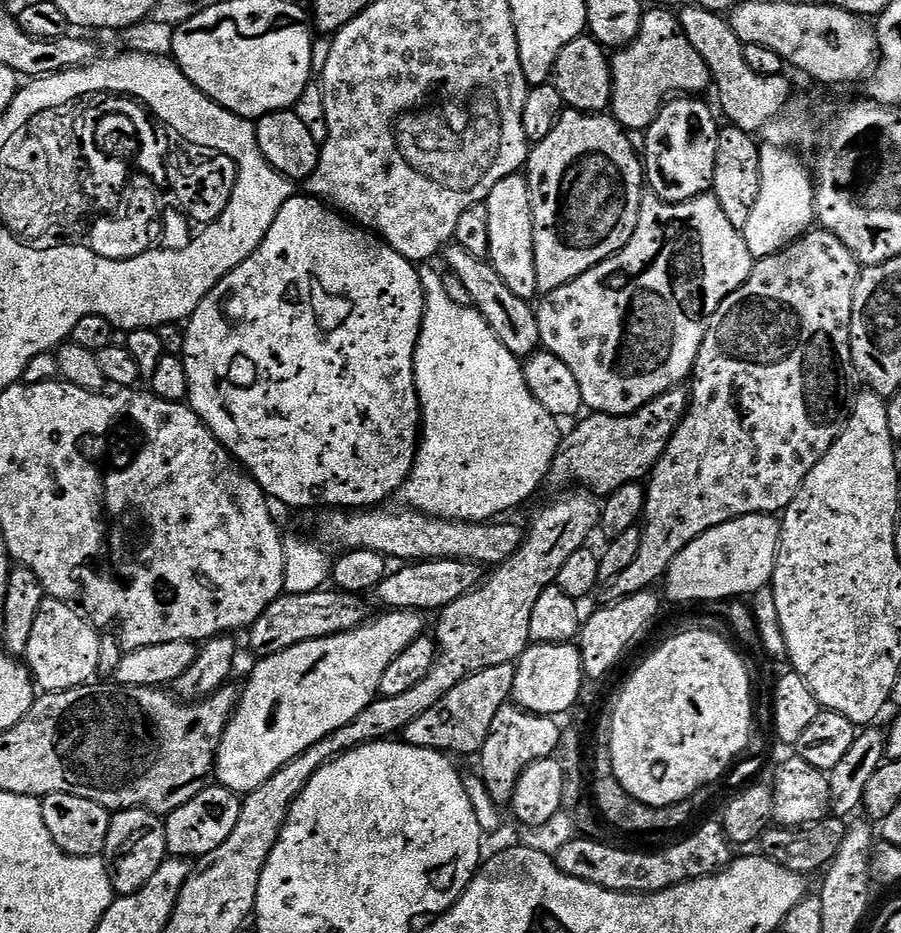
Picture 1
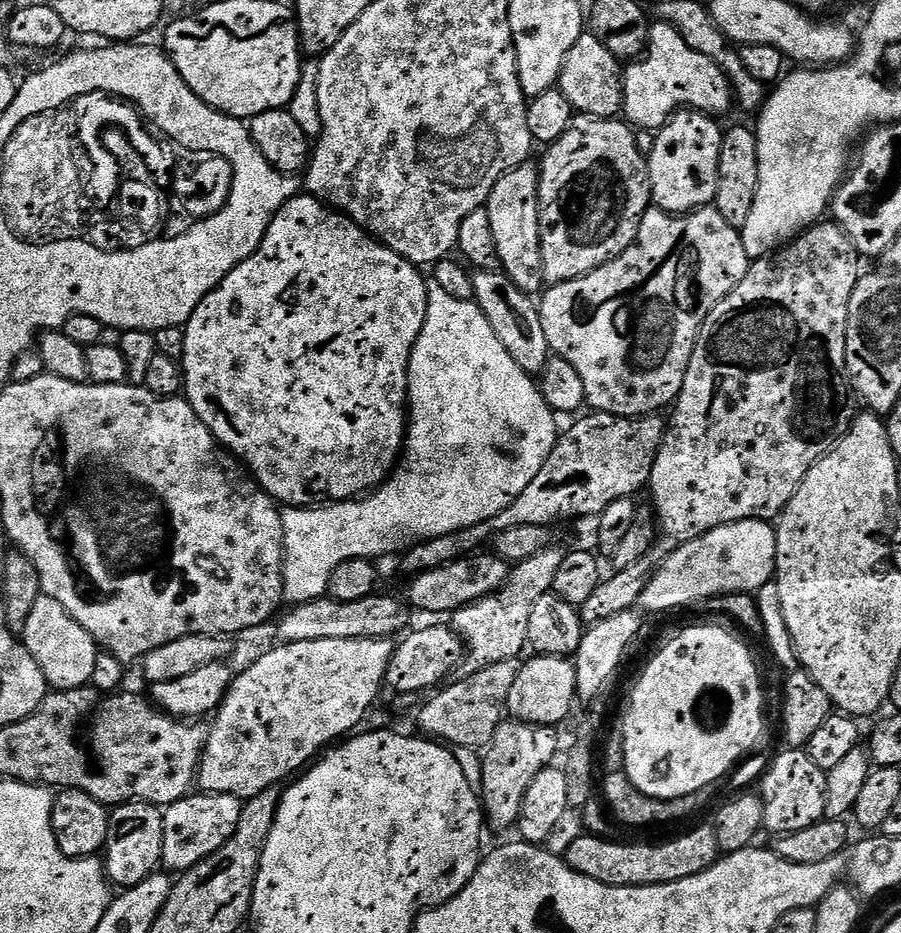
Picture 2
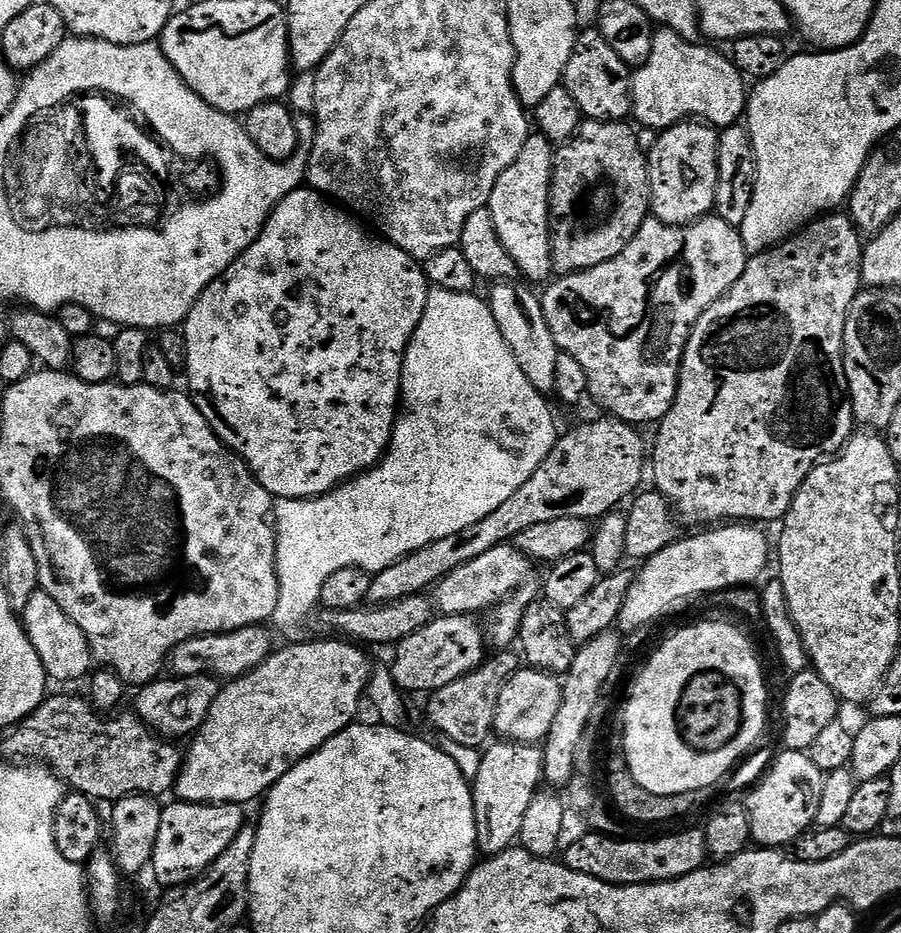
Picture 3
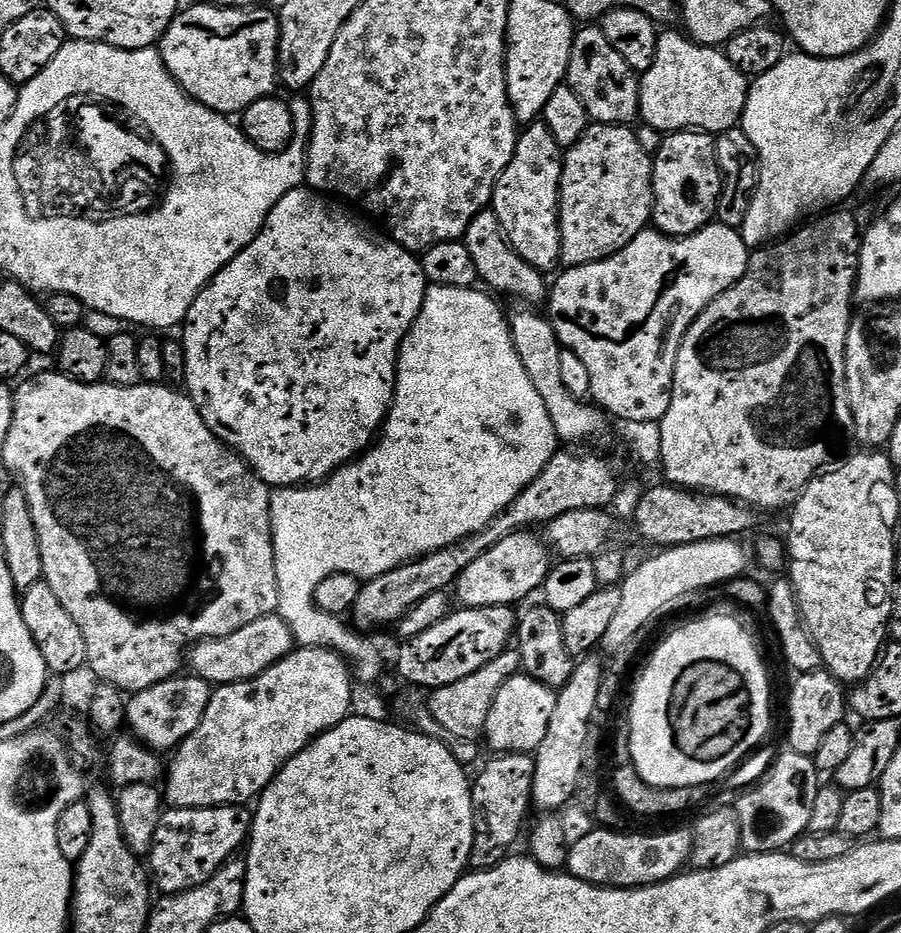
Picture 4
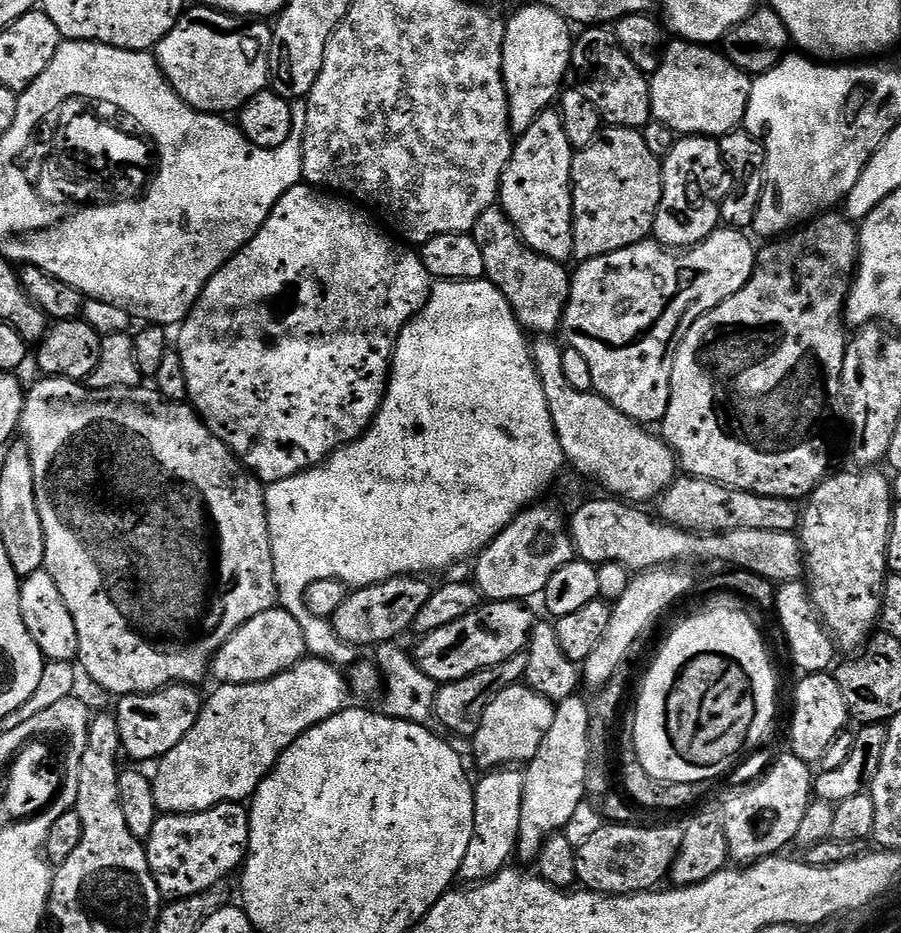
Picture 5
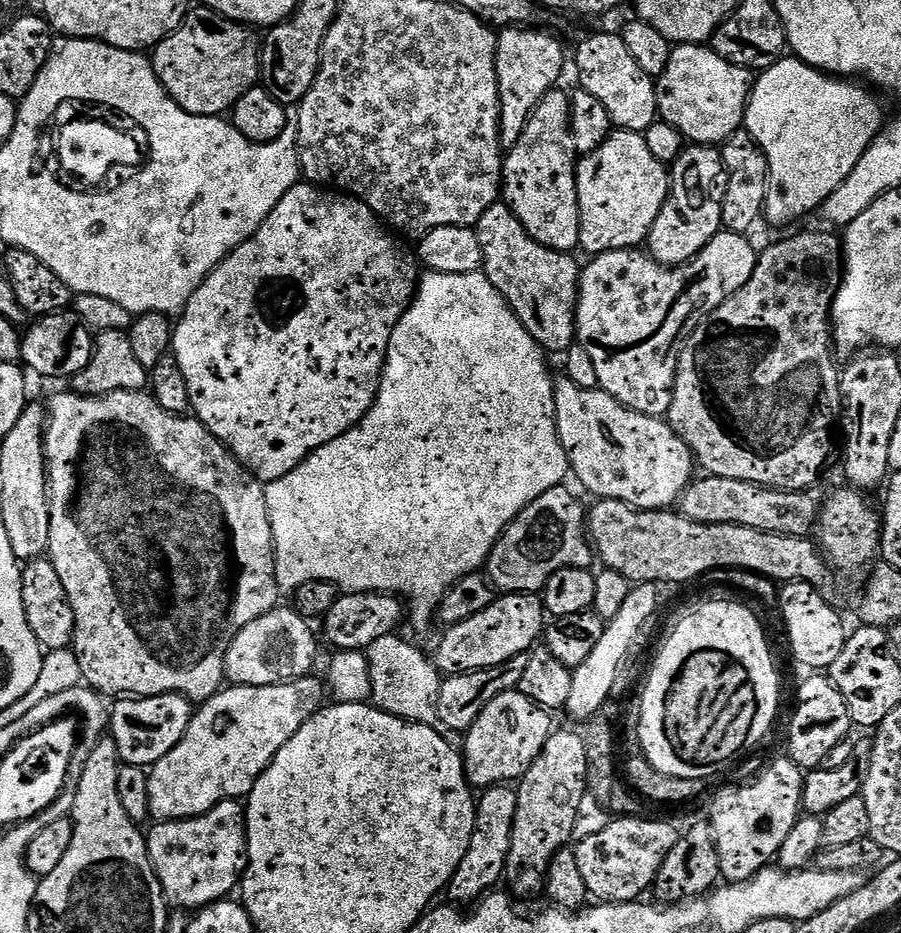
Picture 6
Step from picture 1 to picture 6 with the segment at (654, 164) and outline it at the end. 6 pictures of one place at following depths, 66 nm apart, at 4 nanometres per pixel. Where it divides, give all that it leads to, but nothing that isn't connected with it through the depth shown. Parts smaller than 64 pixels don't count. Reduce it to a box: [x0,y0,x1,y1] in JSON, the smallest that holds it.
[646,144,725,268]

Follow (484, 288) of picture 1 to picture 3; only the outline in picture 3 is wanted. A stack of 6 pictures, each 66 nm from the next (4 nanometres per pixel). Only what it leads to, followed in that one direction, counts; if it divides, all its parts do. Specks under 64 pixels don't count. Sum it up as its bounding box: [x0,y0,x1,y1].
[486,280,558,394]

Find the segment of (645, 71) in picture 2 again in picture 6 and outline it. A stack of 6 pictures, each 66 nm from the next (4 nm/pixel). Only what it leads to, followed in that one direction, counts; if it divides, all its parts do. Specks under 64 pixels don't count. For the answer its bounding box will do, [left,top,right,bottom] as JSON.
[656,44,754,146]

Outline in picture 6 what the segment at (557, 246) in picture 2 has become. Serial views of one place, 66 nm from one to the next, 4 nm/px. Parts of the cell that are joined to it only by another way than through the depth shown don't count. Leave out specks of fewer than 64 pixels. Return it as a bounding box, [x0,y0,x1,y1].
[576,131,671,254]

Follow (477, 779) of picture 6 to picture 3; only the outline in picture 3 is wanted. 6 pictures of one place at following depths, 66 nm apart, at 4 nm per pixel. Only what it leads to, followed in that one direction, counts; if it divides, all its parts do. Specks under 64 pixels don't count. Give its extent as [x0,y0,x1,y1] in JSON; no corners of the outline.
[494,667,563,744]

